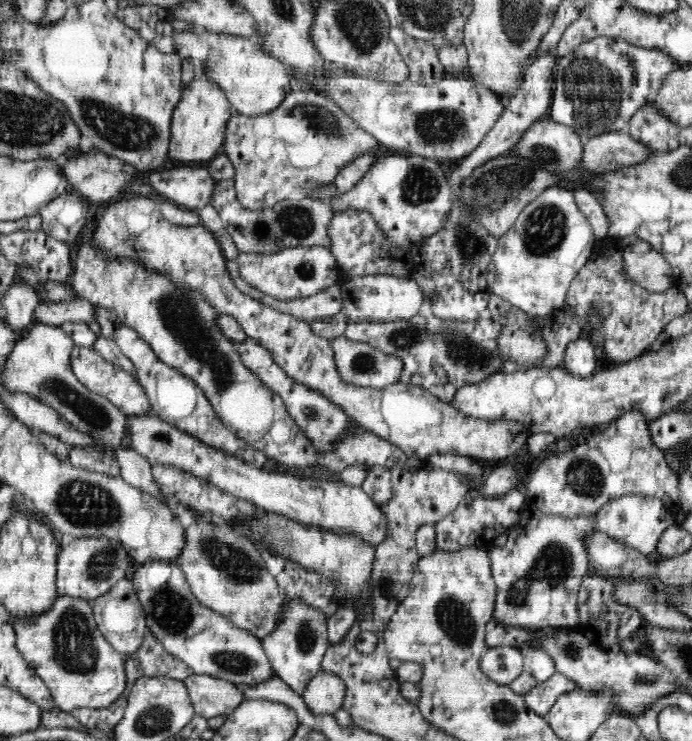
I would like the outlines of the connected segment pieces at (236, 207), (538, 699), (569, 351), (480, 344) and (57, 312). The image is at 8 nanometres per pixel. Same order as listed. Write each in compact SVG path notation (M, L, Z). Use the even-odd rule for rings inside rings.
M224 154L216 156L207 167L214 179L214 194L210 205L218 211L222 224L226 227L239 252L262 252L272 253L288 247L304 245L322 245L331 250L330 237L327 236L327 225L334 214L333 205L322 201L308 198L299 187L298 192L290 198L280 201L267 212L259 212L244 209L237 200L235 190L235 171L230 159Z
M556 672L549 680L538 683L530 692L526 692L524 702L530 710L544 716L561 694L574 689L577 689L577 684L573 680Z
M583 335L567 344L563 368L578 377L589 377L596 372L596 348Z
M487 315L477 319L446 319L431 316L420 316L402 319L394 322L356 322L349 324L342 336L361 342L370 343L374 348L381 350L389 355L397 356L402 359L403 370L400 382L407 385L418 385L424 390L433 394L436 398L447 403L462 386L478 385L486 381L492 374L505 371L504 359L500 355L496 338L502 332L502 325L498 321L492 321Z
M78 297L72 301L59 303L39 303L34 308L34 324L46 323L46 325L62 326L64 323L80 321L83 323L95 323L97 310L94 304L84 297Z

